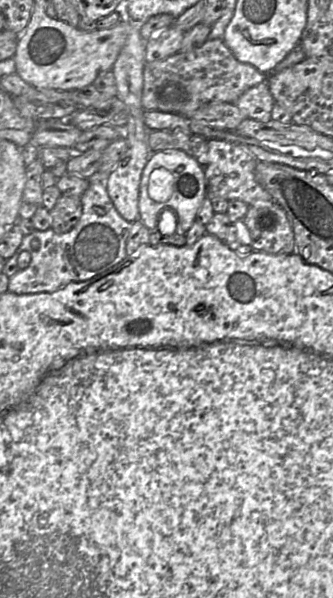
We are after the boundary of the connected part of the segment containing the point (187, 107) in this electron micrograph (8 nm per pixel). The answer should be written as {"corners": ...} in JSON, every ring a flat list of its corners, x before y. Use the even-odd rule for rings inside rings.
{"corners":[[208,39,191,51,145,63,142,106,145,111,186,115,213,101,234,104,245,91,267,80,268,76,250,64,239,62,223,40]]}

